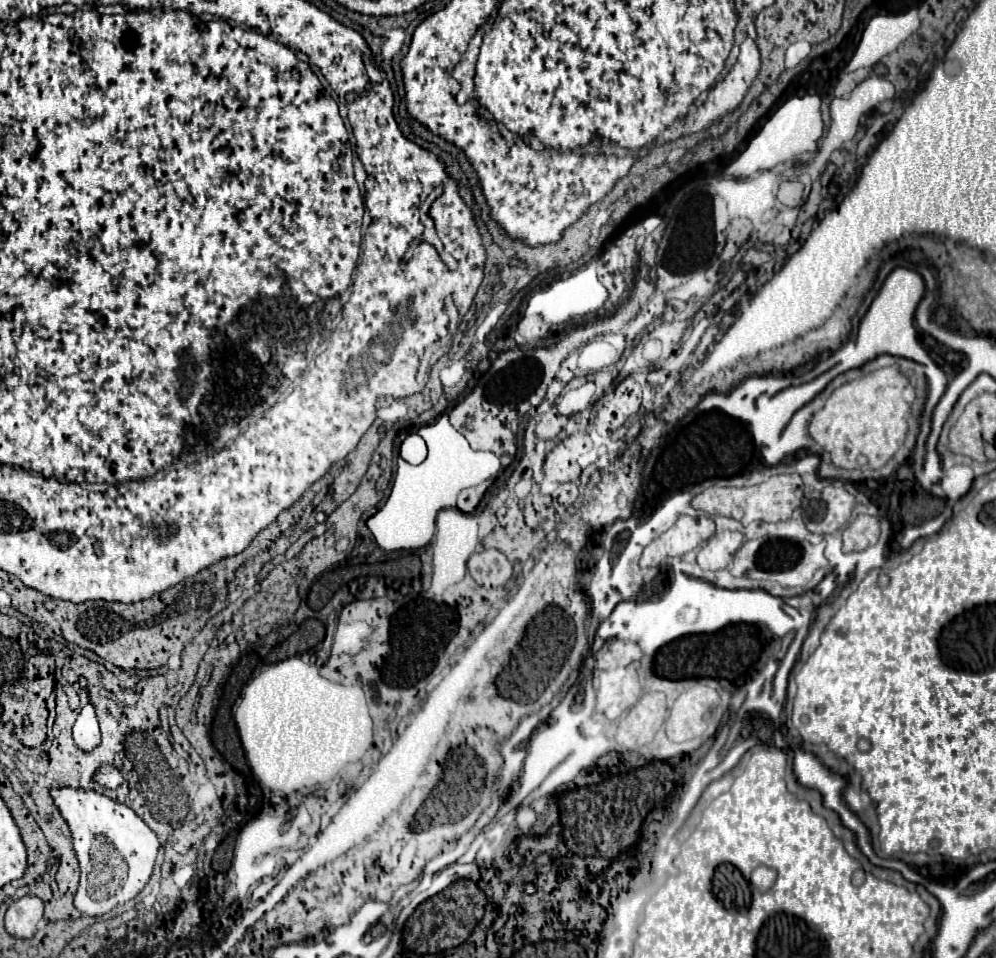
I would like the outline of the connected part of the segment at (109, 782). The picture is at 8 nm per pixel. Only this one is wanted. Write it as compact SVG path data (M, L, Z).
M103 763L93 773L93 781L99 783L99 785L103 785L105 789L115 789L115 787L123 785L123 775L121 775L121 771L117 767Z

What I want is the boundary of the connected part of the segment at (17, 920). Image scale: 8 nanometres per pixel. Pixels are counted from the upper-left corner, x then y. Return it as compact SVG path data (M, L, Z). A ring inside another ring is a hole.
M23 897L9 905L5 913L5 931L15 939L31 939L41 919L43 901L37 897Z

